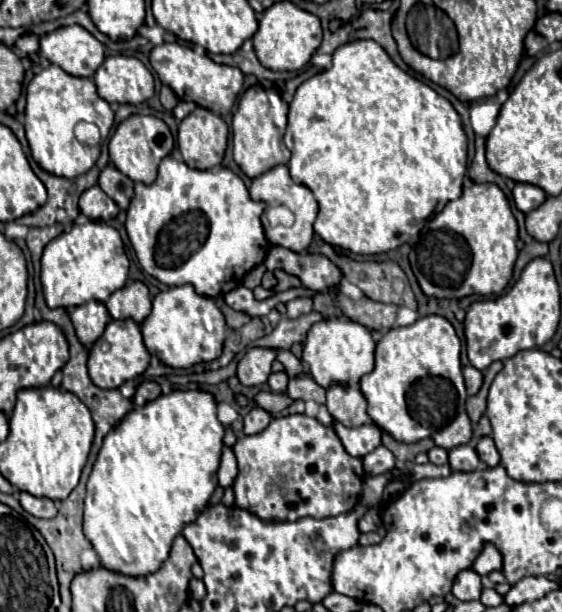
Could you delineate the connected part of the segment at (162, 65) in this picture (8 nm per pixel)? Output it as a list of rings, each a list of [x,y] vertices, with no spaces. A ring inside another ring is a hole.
[[[161,44],[151,50],[149,62],[157,72],[159,80],[173,88],[179,100],[195,102],[201,108],[207,108],[215,114],[227,114],[235,104],[235,98],[243,86],[243,74],[235,66],[225,66],[213,62],[205,54],[197,54],[195,50],[181,44]]]

